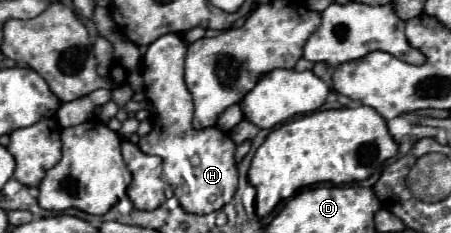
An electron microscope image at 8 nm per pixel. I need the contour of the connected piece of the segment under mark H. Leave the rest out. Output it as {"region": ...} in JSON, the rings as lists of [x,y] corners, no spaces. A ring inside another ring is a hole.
{"region":[[[165,34],[157,38],[153,44],[149,44],[147,54],[143,56],[143,80],[145,80],[145,92],[149,102],[155,106],[157,114],[153,116],[153,130],[139,140],[139,148],[147,154],[155,154],[163,160],[163,180],[173,188],[181,208],[189,214],[209,214],[225,206],[233,198],[235,186],[237,186],[237,166],[235,166],[235,150],[237,144],[219,128],[193,128],[193,100],[183,80],[183,60],[185,60],[187,46],[179,38],[179,34]]]}

